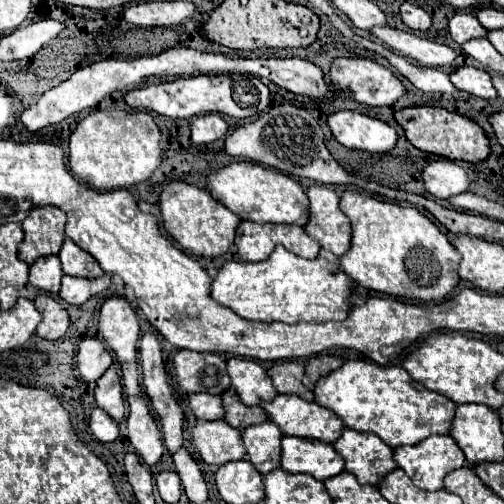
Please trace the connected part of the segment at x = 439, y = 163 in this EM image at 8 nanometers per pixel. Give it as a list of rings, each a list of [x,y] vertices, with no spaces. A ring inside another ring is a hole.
[[[436,159],[422,169],[422,181],[430,195],[436,199],[450,199],[452,195],[468,191],[468,175],[454,161]]]

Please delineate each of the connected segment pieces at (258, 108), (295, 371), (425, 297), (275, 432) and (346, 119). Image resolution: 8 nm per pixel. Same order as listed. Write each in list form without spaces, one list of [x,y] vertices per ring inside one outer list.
[[[198,75],[188,79],[174,79],[158,85],[146,85],[140,89],[132,89],[124,95],[124,101],[132,109],[146,109],[156,111],[158,115],[166,115],[172,119],[186,119],[202,113],[224,113],[236,119],[254,117],[262,113],[270,103],[270,91],[254,75]]]
[[[298,361],[274,363],[268,369],[268,375],[272,377],[278,393],[294,393],[306,401],[314,401],[314,393],[302,385],[302,377],[304,377],[304,365],[302,363],[298,363]]]
[[[346,191],[340,199],[340,209],[352,221],[352,245],[348,253],[340,257],[340,267],[358,285],[418,303],[438,303],[454,293],[460,283],[460,253],[438,225],[416,207]]]
[[[272,421],[244,429],[242,441],[246,447],[246,459],[262,475],[280,467],[280,441],[282,441],[282,437],[284,435],[282,435],[280,427]]]
[[[358,111],[328,113],[326,123],[334,139],[348,149],[386,153],[396,145],[396,139],[398,139],[396,131],[388,123],[366,117]]]

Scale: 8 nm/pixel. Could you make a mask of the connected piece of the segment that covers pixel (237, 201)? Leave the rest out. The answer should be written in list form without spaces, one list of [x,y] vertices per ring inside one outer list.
[[[238,161],[222,169],[208,169],[208,191],[224,207],[256,223],[292,223],[304,227],[308,223],[308,197],[306,189],[292,177],[274,169]]]

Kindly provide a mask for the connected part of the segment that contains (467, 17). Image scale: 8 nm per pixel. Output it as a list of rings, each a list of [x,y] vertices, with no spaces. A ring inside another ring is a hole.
[[[456,13],[450,19],[450,35],[458,45],[462,45],[472,37],[486,37],[486,29],[472,13]]]

